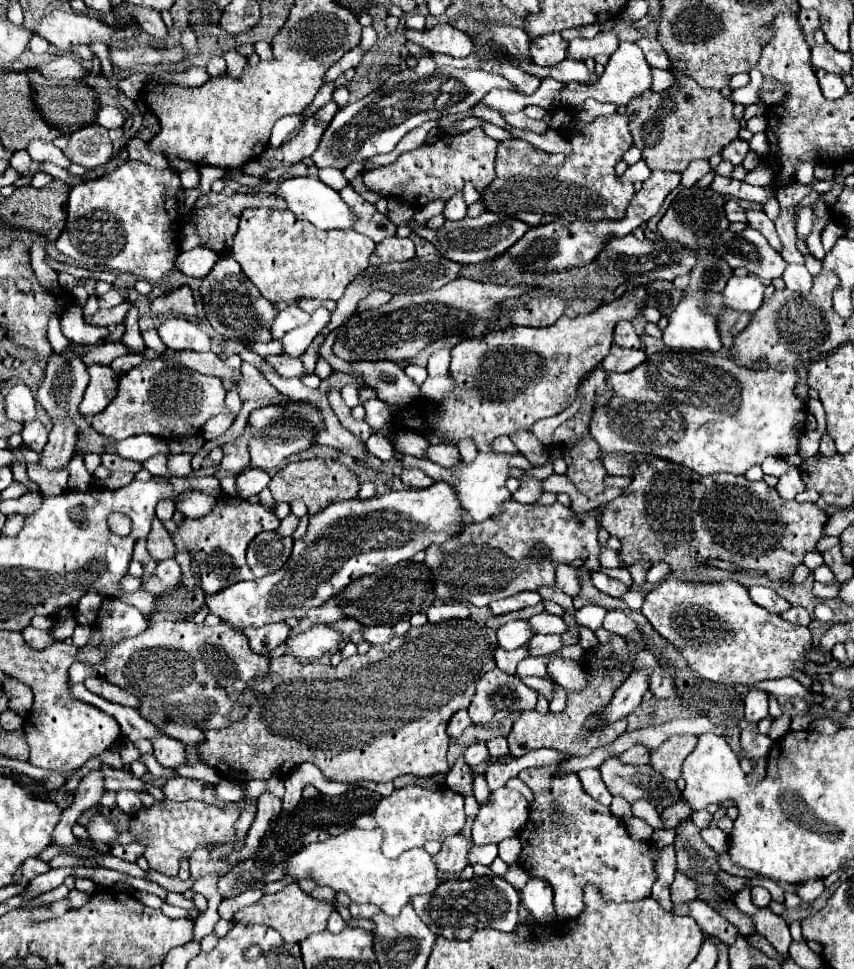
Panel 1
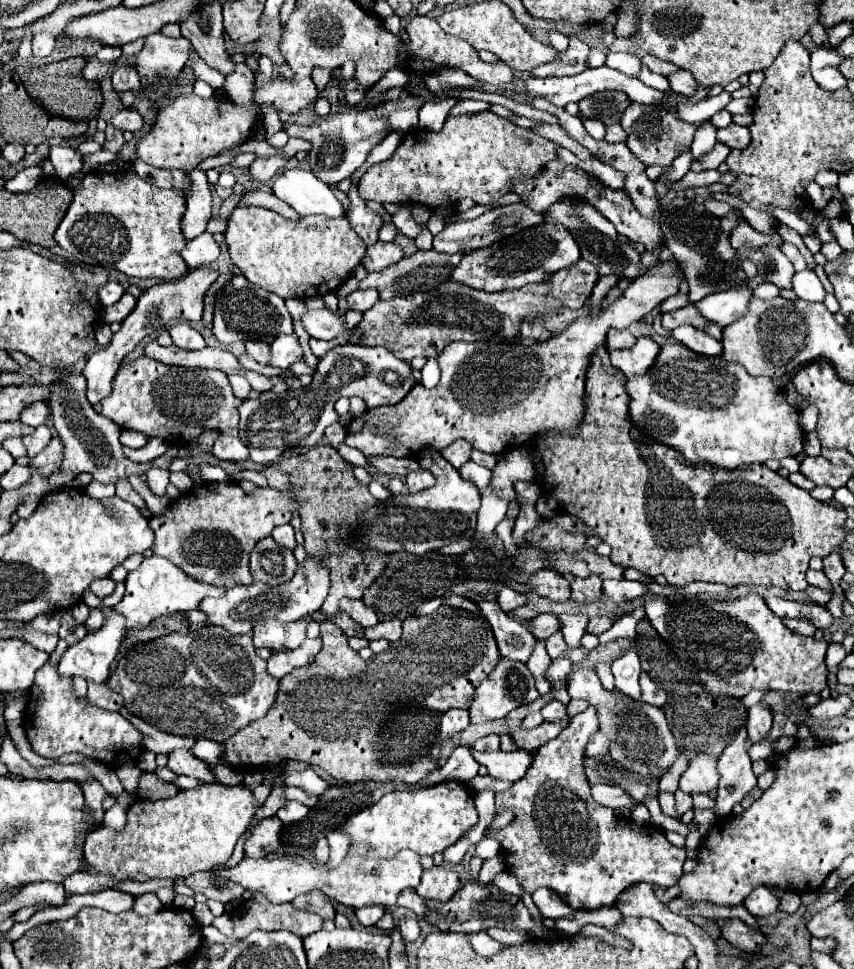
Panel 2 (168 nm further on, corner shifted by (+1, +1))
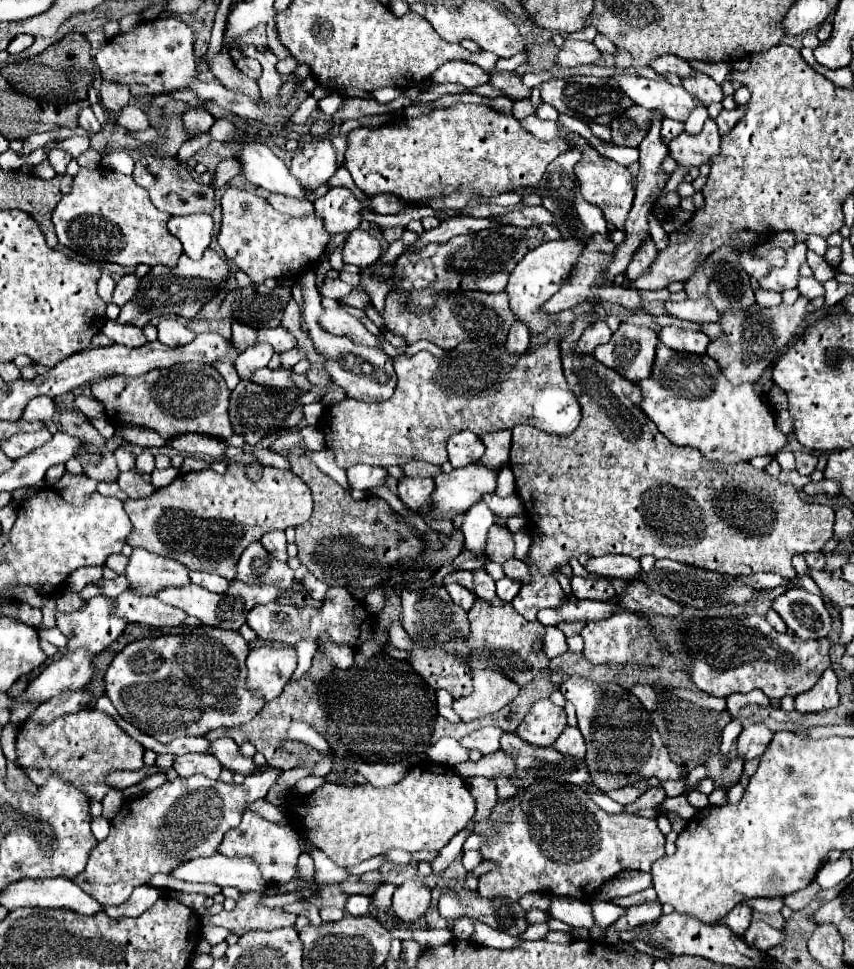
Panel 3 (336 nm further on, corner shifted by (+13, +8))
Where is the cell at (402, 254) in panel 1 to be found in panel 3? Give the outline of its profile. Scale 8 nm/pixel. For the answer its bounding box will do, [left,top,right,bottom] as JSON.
[343,229,383,267]

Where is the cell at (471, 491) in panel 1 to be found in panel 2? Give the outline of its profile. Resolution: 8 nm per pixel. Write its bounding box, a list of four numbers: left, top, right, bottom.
[477,490,507,538]

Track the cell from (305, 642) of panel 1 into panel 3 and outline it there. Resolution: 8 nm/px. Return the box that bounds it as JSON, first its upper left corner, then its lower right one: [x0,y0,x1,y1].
[247,647,297,701]

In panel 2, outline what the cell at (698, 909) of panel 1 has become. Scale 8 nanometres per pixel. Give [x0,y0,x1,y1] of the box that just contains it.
[721,920,767,952]

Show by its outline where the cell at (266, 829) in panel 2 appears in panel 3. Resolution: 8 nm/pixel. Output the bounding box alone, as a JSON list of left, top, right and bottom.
[219,809,301,883]

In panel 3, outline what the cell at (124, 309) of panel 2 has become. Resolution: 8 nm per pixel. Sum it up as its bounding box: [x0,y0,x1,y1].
[113,273,139,305]

